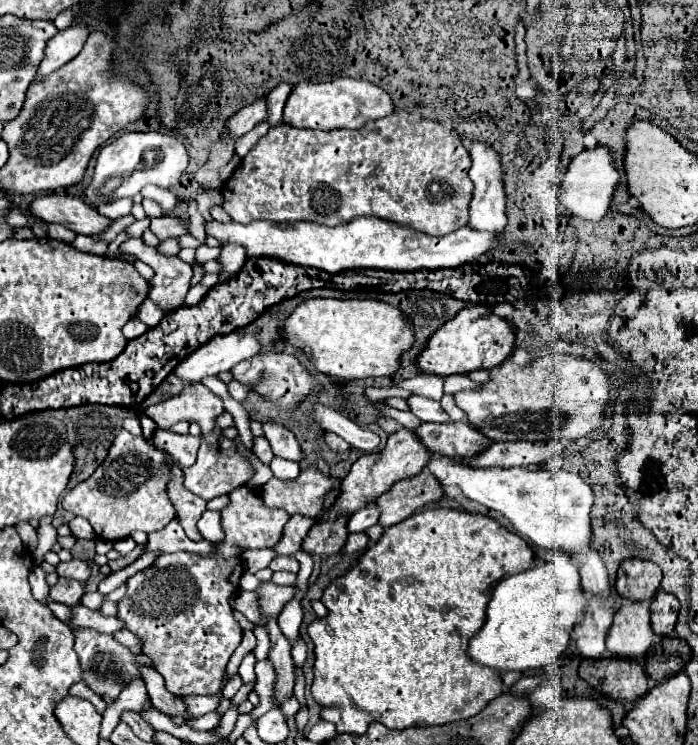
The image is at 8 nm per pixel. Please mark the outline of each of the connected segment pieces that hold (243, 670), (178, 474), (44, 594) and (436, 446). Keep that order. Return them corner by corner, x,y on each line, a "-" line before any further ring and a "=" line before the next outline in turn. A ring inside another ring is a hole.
253,650
249,654
245,654
245,658
239,666
239,676
243,678
243,682
251,682
255,678
255,662
257,662
257,658
255,658
=
165,454
165,462
169,462
169,500
175,506
177,520
191,540
201,540
197,532
197,520
205,512
207,502
203,498
197,498
193,492
185,490
183,470
169,454
=
35,566
31,572
29,572
29,584
31,584
31,590
33,590
33,596
39,600
39,602
47,602
45,598
49,598
49,586
45,582
45,572
=
447,422
447,424
421,424
417,430
419,440
427,450
443,456
473,458
485,450
491,442
469,422

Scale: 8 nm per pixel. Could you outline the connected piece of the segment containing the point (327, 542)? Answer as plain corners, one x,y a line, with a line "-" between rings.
341,514
337,522
315,522
303,540
303,550
319,556
331,556
339,552
349,534
349,530
345,530
345,522
349,522
349,514

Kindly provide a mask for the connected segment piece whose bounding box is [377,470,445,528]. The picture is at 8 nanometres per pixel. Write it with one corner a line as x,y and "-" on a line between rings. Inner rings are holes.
429,470
395,482
385,494
381,494
381,498
377,498
377,504
381,508
379,524
385,528
399,524
413,512
437,502
443,494
443,488
433,478
433,474
429,474

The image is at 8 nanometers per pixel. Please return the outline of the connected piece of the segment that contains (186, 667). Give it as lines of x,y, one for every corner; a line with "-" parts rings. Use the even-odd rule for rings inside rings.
249,486
233,490
229,498
231,504
221,510
221,528
225,538
217,542
217,552
211,556
199,556
193,552
161,554
149,568
127,580
127,594
119,602
117,616
127,624
127,630
143,640
143,652
153,658
157,672
165,678
167,690
177,696
209,696
219,692
223,670
235,648
241,644
241,626
235,622
233,608
229,606
229,598
233,596
233,590
239,588
239,580
243,576
241,552
249,548
273,548
281,540
283,526
289,520
285,510
265,506

